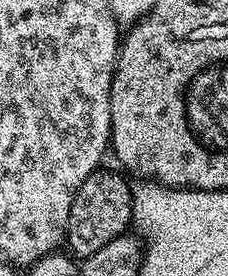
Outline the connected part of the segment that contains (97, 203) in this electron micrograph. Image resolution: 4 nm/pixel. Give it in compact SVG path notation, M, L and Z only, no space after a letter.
M100 168L94 170L77 188L77 196L73 200L73 208L69 208L69 224L65 246L76 259L82 260L93 256L109 240L117 240L117 236L128 233L131 221L132 183L122 178L122 173L114 174L111 170Z

